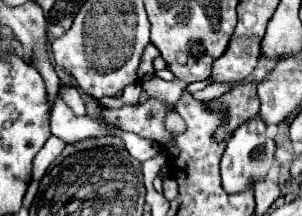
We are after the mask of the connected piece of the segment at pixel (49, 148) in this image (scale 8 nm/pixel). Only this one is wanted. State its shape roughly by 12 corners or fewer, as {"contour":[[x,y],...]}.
{"contour":[[51,136],[33,162],[33,180],[41,180],[47,166],[67,142]]}

